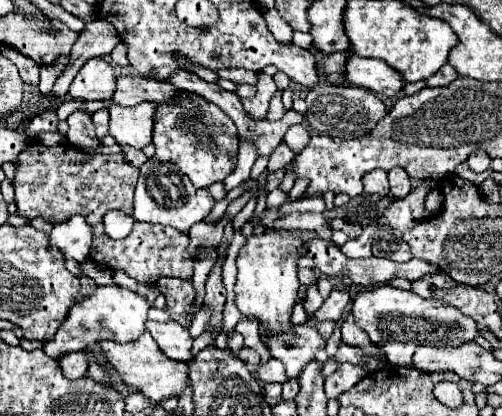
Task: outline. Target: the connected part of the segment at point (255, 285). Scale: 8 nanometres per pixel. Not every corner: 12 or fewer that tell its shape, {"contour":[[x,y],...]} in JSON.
{"contour":[[248,237],[236,307],[270,331],[270,355],[298,377],[326,341],[290,321],[298,243]]}

